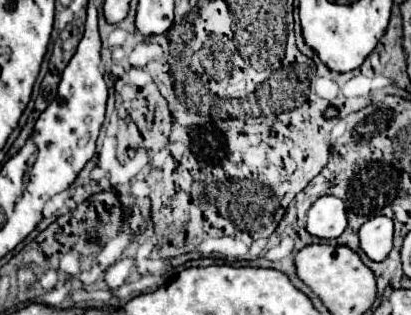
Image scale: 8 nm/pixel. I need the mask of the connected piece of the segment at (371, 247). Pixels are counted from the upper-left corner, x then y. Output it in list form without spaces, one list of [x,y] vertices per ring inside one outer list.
[[[374,217],[370,221],[366,221],[360,231],[360,249],[366,253],[368,259],[372,261],[384,261],[392,249],[392,233],[394,233],[394,225],[388,217]]]

